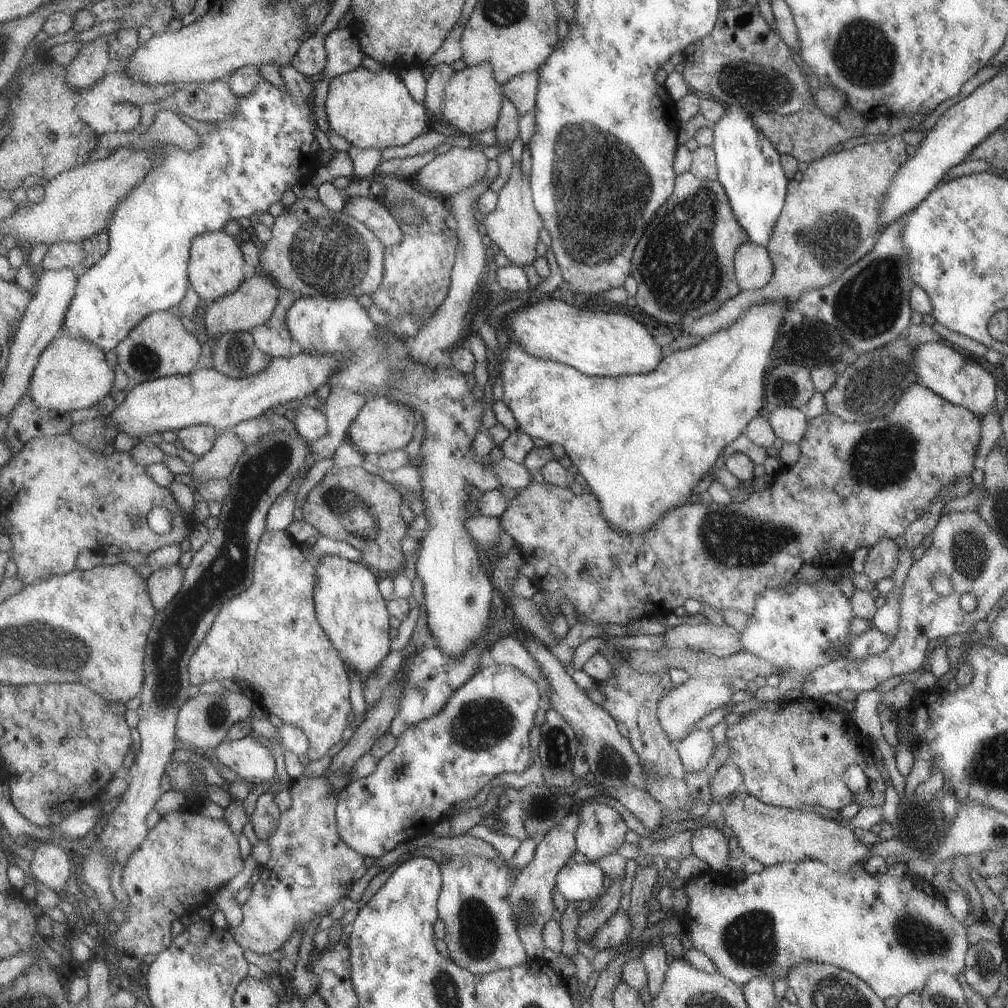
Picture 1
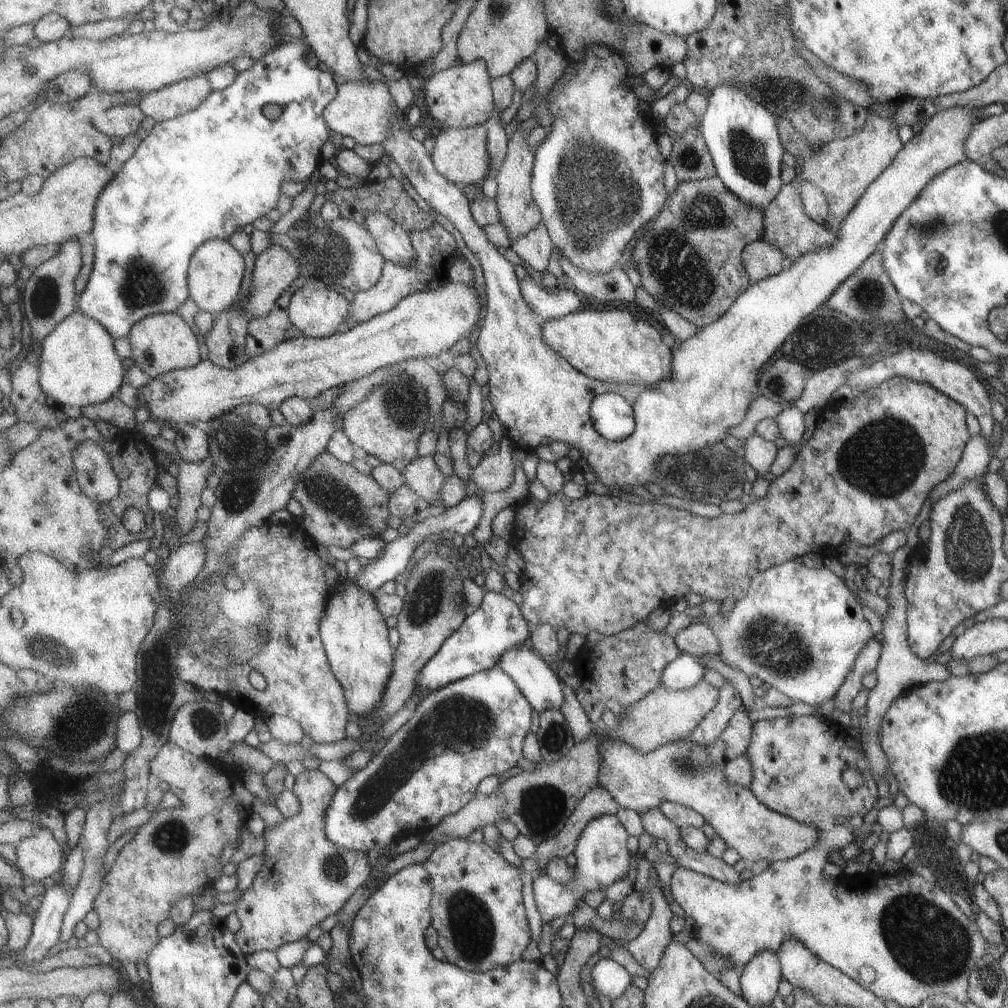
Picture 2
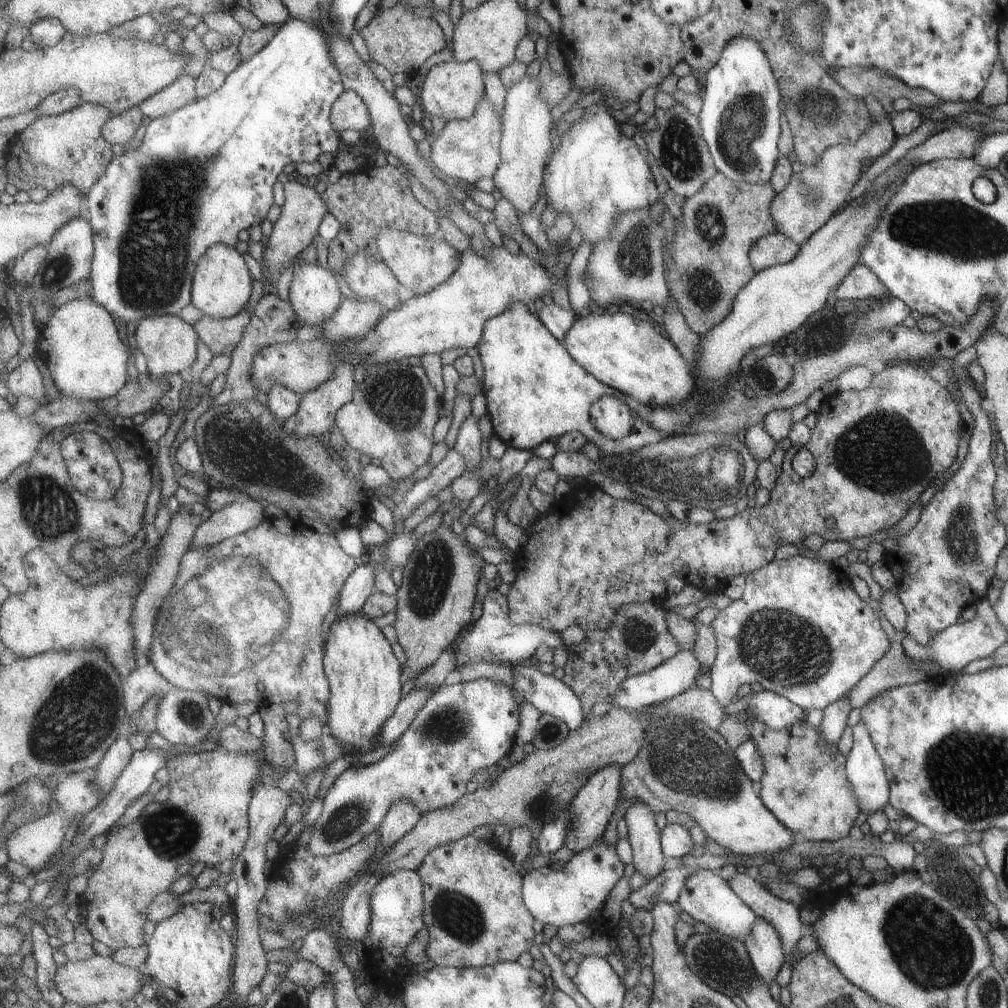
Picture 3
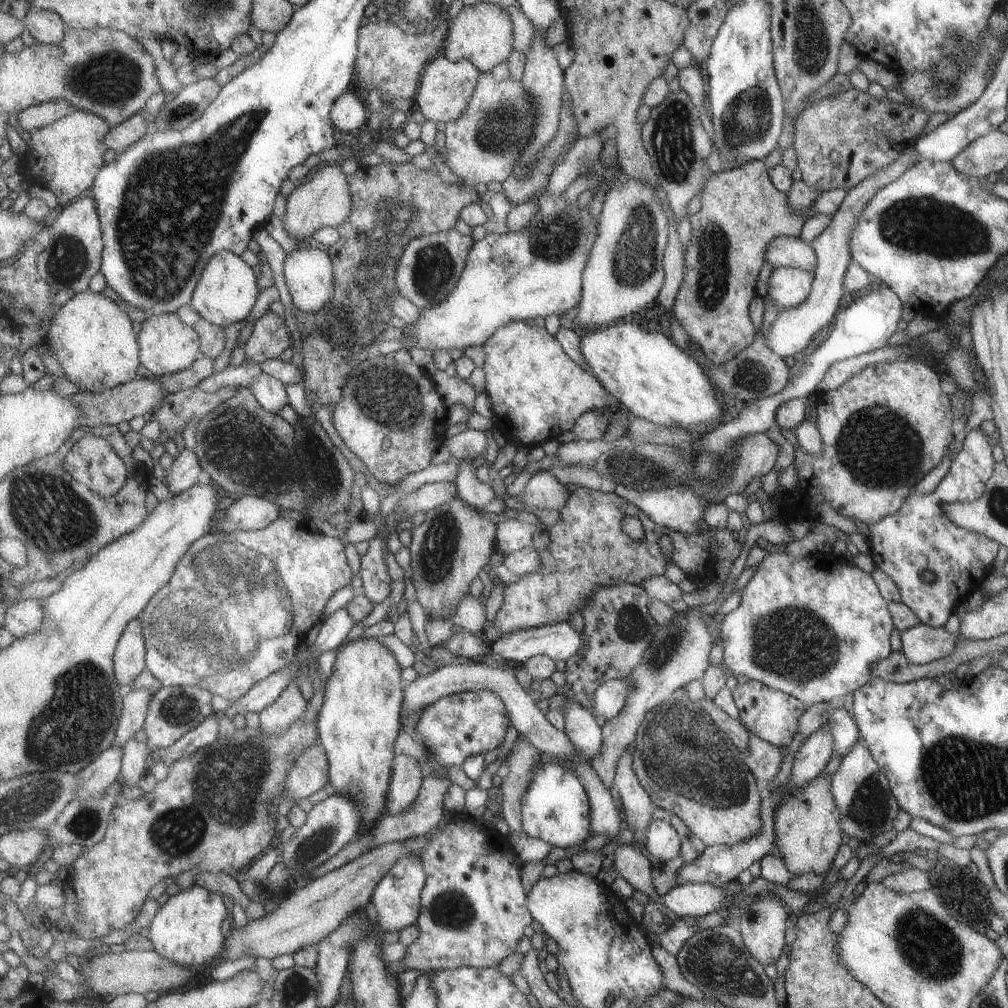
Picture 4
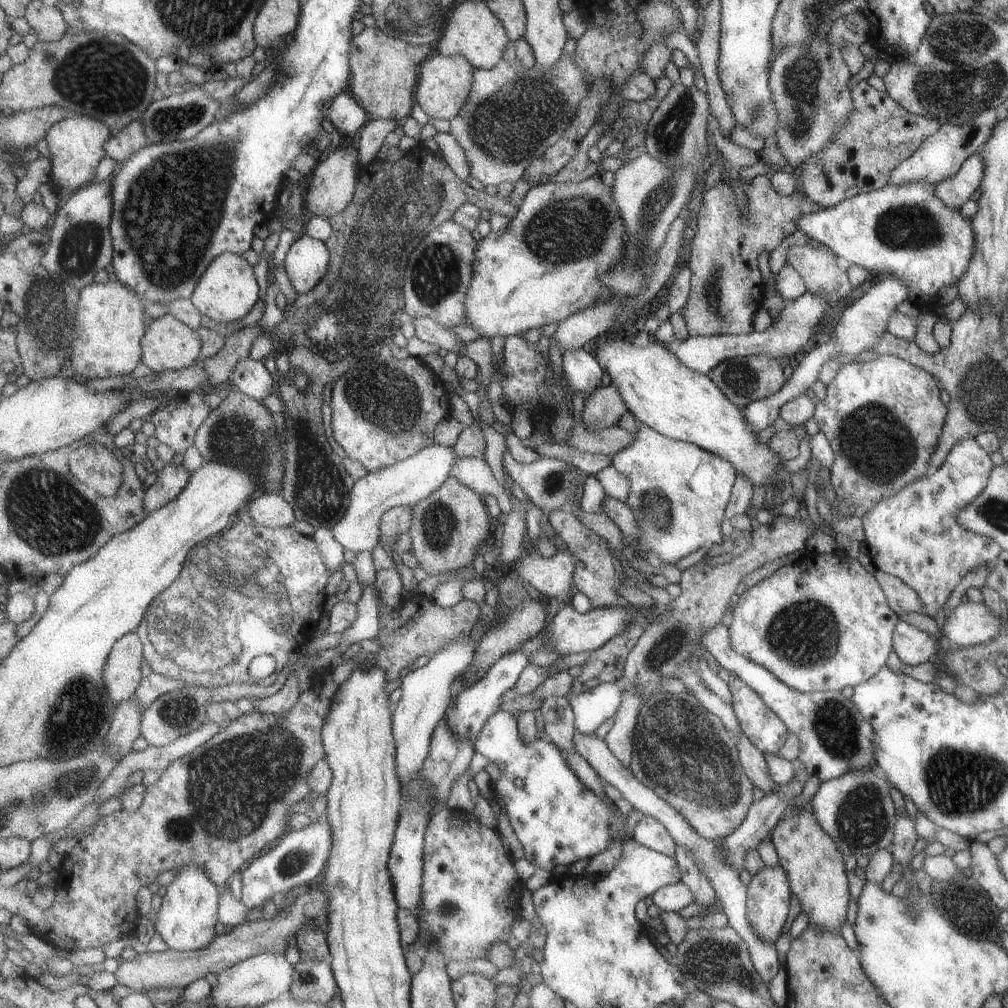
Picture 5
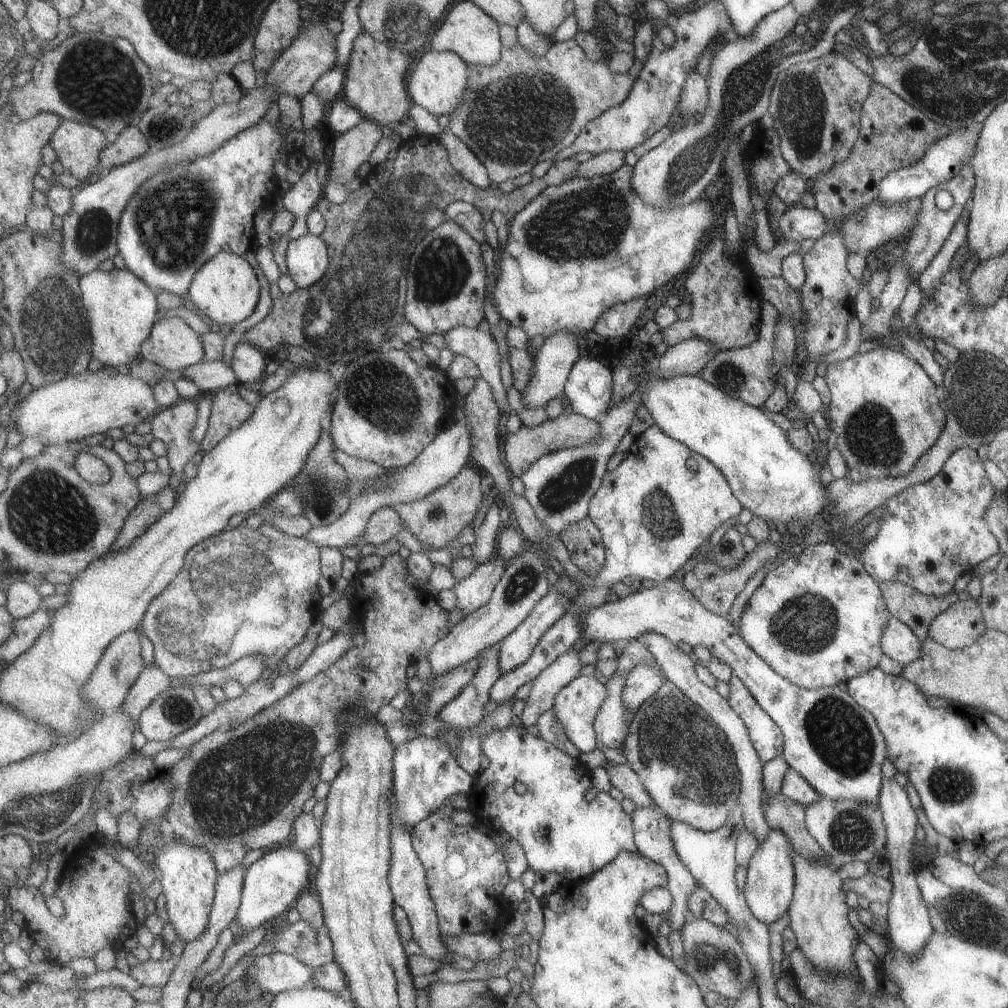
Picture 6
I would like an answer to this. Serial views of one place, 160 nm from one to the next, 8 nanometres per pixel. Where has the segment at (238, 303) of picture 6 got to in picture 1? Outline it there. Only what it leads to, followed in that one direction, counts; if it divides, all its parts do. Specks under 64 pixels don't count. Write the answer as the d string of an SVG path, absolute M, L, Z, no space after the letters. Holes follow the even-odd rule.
M225 230L206 232L194 238L189 263L190 284L198 290L205 305L235 292L249 277L246 256L240 245L238 237Z

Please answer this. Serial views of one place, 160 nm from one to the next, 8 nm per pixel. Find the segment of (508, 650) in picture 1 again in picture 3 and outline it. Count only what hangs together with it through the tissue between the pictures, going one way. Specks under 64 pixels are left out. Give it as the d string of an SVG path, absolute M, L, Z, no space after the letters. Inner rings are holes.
M530 661L515 664L512 670L511 680L515 696L519 696L521 700L526 700L529 704L532 704L540 713L547 713L562 720L566 724L569 732L574 731L587 719L582 714L579 699L575 696L571 688L565 686L562 680L558 680L553 675L541 673L532 666Z

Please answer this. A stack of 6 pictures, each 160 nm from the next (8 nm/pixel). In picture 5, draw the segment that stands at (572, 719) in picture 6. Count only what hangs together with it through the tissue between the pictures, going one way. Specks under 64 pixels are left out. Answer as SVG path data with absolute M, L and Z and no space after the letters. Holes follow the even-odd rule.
M617 681L602 682L581 694L567 694L565 698L574 714L575 731L591 734L614 712L620 703L622 688Z

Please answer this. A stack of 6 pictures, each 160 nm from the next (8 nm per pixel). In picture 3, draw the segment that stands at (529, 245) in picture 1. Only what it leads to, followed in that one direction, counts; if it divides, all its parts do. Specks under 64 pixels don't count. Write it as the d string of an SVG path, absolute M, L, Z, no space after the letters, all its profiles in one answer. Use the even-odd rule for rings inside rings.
M538 76L519 80L507 91L506 109L502 116L502 163L493 180L502 196L514 206L517 213L529 212L539 196L541 172L553 152L550 107L538 95Z

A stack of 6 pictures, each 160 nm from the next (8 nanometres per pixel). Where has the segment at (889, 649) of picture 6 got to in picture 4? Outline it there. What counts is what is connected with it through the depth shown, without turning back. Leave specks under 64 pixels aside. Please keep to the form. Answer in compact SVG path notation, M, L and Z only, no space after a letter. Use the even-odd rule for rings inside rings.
M921 622L900 631L901 651L914 665L945 659L954 652L957 636L947 633L943 627L930 627Z

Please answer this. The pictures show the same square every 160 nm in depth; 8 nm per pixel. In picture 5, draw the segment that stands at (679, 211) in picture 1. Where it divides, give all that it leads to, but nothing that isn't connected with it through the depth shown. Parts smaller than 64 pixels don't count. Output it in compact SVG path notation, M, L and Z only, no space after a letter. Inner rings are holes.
M768 174L756 175L749 181L745 181L740 176L738 182L743 189L747 203L744 215L740 215L735 205L735 197L729 187L729 180L720 180L715 186L705 191L697 212L696 231L689 245L687 263L688 269L692 272L690 289L684 306L679 310L689 337L755 332L755 316L759 316L759 308L763 308L764 298L764 284L759 275L759 253L770 253L786 236L797 230L796 225L799 219L821 210L815 201L808 199L797 190L787 196L776 193L771 186Z

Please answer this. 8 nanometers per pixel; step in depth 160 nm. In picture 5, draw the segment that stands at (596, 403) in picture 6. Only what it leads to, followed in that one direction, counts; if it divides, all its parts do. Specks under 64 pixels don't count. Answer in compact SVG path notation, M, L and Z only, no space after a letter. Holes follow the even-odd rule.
M584 348L567 349L562 352L561 368L571 392L590 392L599 386L604 370L592 353Z

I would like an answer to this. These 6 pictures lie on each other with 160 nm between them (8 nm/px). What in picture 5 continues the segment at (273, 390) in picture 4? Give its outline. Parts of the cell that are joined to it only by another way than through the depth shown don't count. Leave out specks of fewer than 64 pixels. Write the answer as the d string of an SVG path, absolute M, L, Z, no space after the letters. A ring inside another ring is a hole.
M247 357L240 360L231 376L231 382L233 387L260 401L271 396L275 388L273 374L266 367L265 359L251 360Z

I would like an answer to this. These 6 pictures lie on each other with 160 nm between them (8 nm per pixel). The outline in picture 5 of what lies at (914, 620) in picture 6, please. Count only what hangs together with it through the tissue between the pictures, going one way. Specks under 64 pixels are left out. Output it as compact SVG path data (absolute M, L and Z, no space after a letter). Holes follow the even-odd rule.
M875 569L872 574L879 583L883 594L886 596L887 604L894 610L898 616L898 612L922 612L922 604L907 583L904 583L899 577L881 572Z

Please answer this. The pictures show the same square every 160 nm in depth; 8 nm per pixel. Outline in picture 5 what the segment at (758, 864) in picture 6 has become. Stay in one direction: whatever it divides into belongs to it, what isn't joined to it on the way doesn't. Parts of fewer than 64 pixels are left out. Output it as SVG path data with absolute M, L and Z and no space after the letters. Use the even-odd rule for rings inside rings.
M763 867L753 875L746 886L746 917L753 934L763 942L773 945L777 940L781 926L787 918L787 904L789 904L789 886L787 886L786 874L783 869L777 867Z

